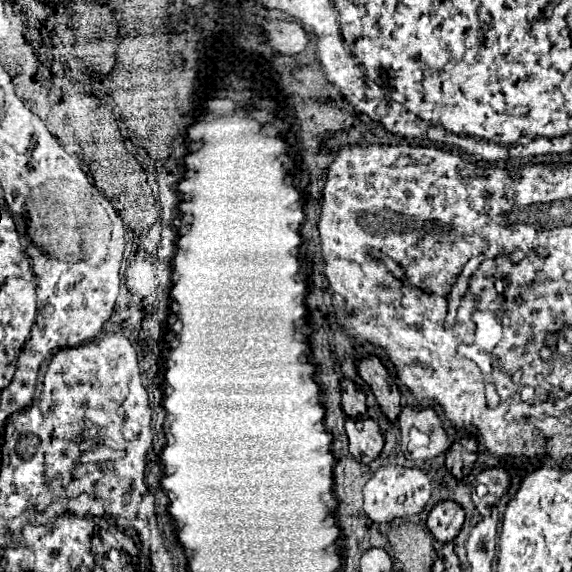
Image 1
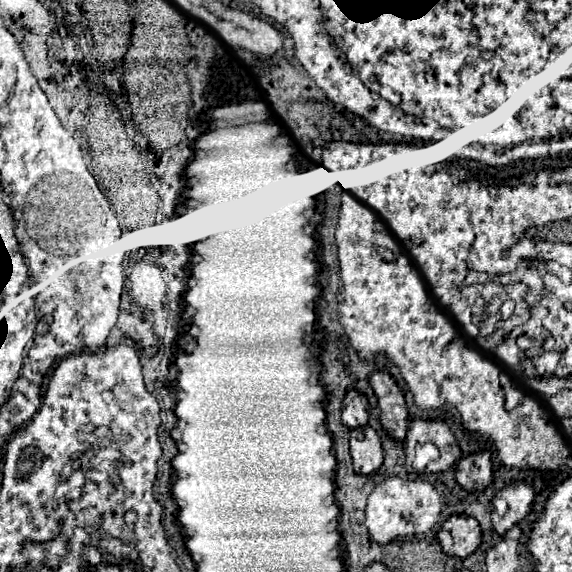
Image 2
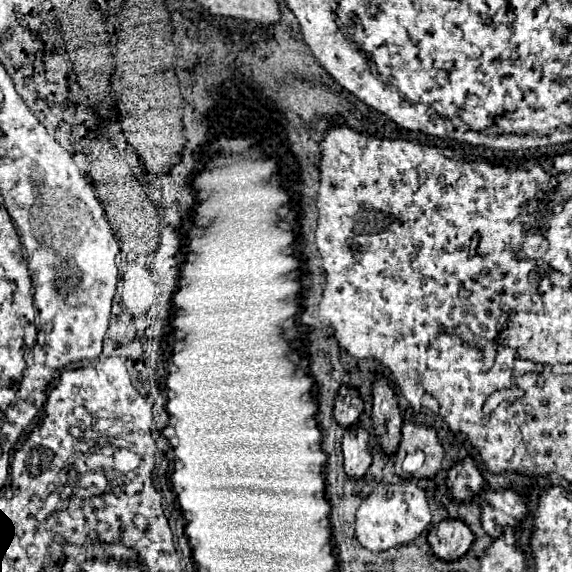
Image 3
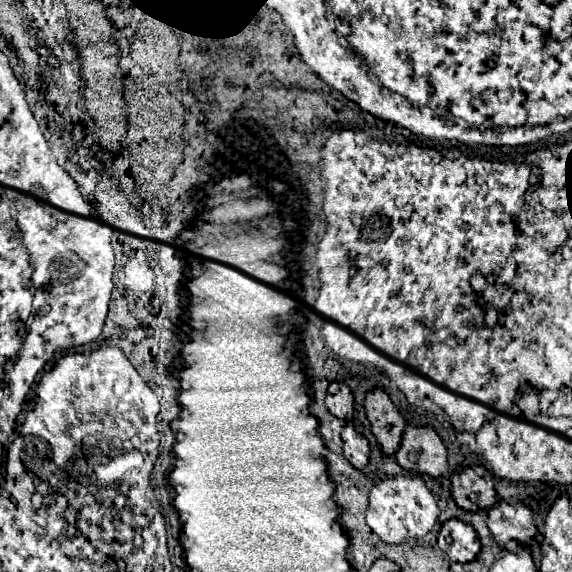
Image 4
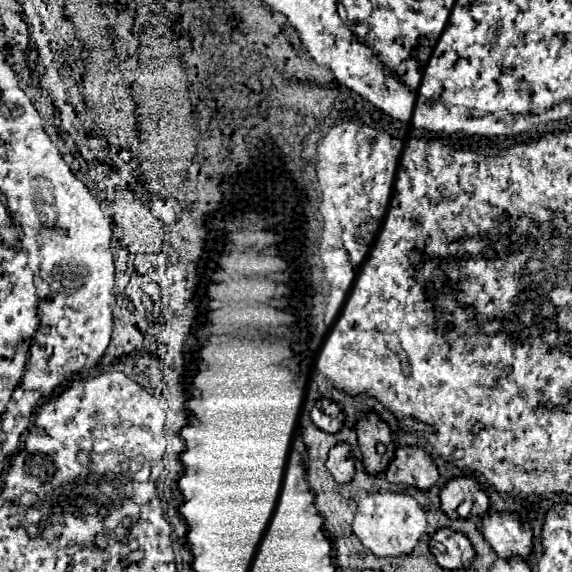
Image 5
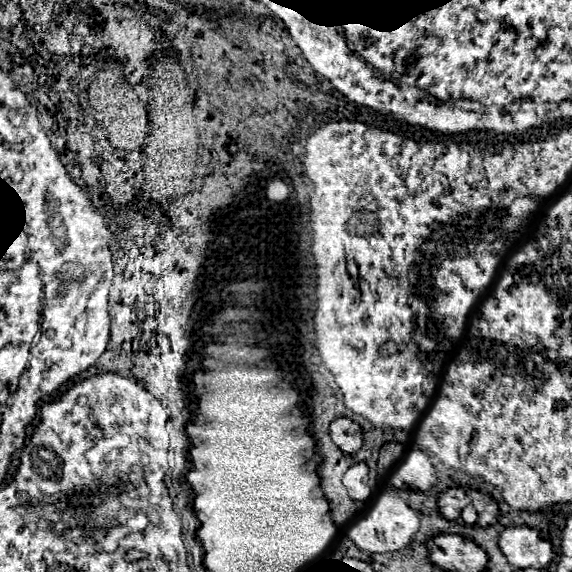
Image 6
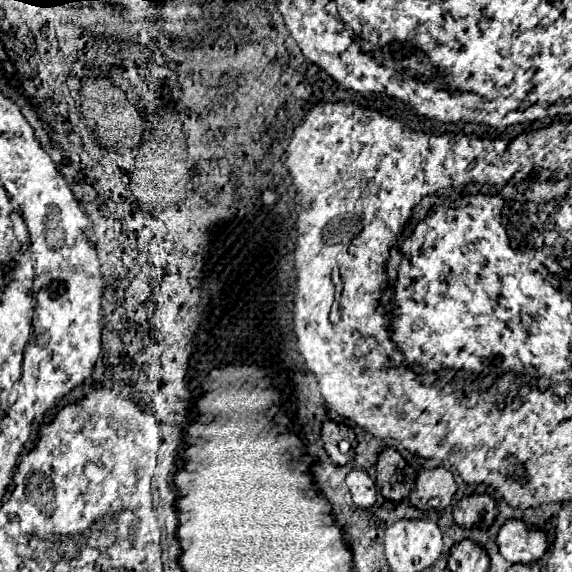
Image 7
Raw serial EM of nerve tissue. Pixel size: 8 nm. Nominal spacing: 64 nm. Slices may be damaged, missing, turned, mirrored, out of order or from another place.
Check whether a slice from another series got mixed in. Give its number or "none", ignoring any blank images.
none

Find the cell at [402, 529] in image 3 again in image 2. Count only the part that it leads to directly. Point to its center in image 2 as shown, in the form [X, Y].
[397, 508]

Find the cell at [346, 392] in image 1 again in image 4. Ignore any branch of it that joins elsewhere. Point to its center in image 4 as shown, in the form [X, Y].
[340, 400]

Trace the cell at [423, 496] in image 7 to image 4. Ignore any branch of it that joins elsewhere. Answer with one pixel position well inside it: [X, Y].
[433, 460]

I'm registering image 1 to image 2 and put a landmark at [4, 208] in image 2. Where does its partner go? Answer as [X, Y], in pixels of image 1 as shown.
[9, 214]

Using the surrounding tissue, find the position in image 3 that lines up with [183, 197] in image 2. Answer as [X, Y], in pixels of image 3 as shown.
[182, 215]

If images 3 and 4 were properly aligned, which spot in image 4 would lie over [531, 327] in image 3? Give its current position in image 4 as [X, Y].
[539, 335]

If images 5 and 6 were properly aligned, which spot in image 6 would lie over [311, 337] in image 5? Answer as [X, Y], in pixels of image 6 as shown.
[305, 340]

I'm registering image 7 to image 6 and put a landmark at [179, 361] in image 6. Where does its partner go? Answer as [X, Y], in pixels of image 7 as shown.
[179, 362]

